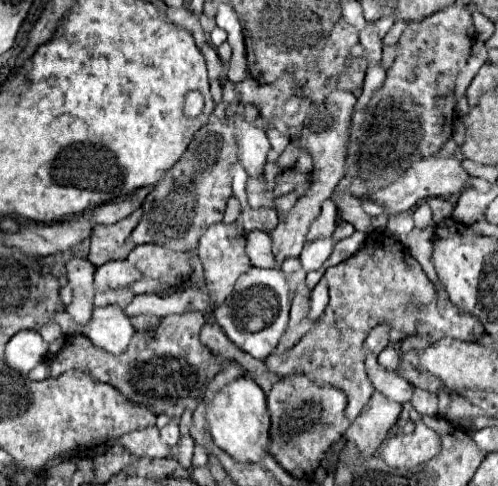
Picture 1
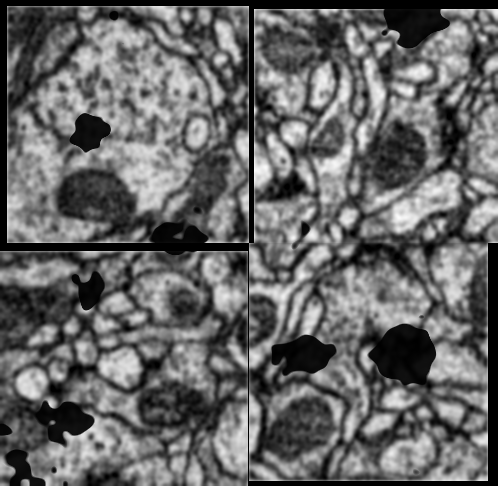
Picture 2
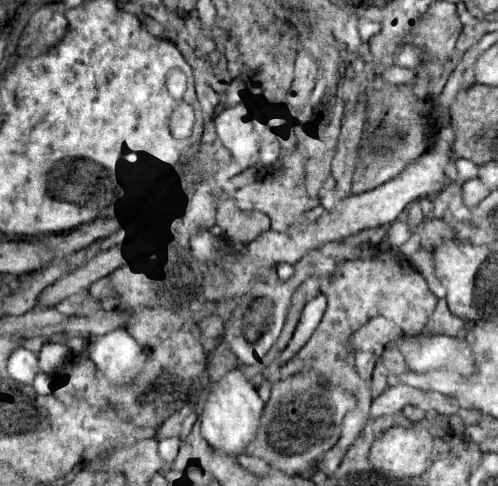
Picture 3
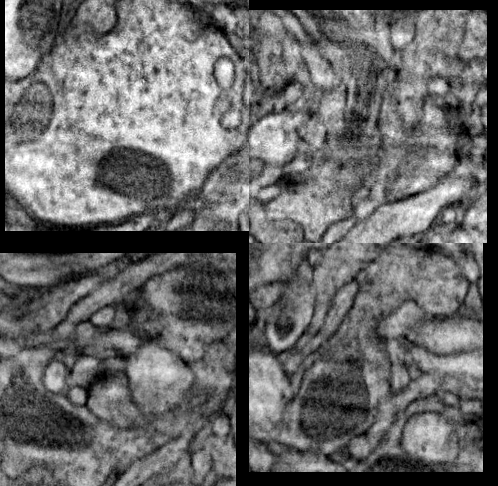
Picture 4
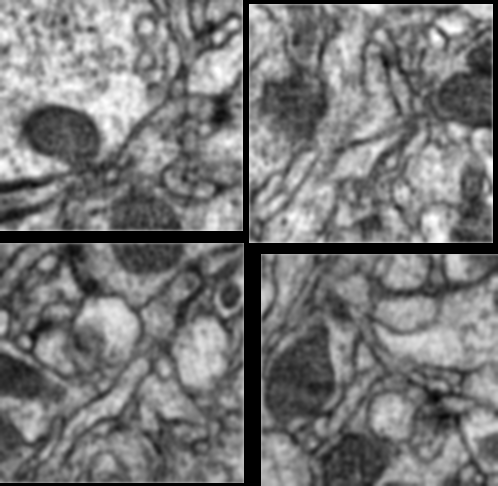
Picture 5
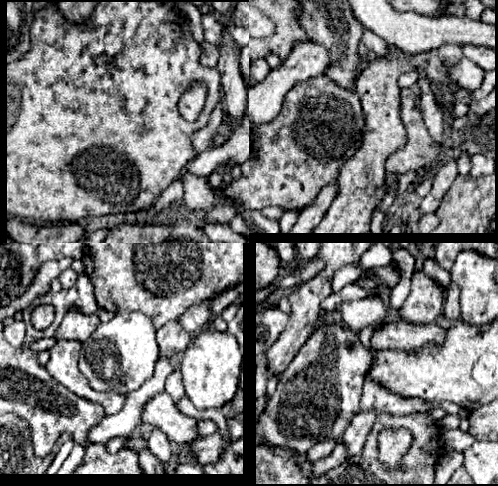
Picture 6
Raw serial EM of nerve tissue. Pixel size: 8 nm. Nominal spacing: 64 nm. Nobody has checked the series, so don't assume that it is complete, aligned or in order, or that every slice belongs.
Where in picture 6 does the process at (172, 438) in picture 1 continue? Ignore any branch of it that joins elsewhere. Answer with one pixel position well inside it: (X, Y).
(158, 444)

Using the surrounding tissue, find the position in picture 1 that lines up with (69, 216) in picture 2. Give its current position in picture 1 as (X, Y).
(61, 186)

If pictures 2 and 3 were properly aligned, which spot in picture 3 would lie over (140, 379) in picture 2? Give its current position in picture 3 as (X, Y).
(131, 363)

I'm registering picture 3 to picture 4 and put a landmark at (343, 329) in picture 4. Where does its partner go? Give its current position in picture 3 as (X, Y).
(312, 343)

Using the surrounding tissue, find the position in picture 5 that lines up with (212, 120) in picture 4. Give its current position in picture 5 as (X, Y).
(135, 77)

